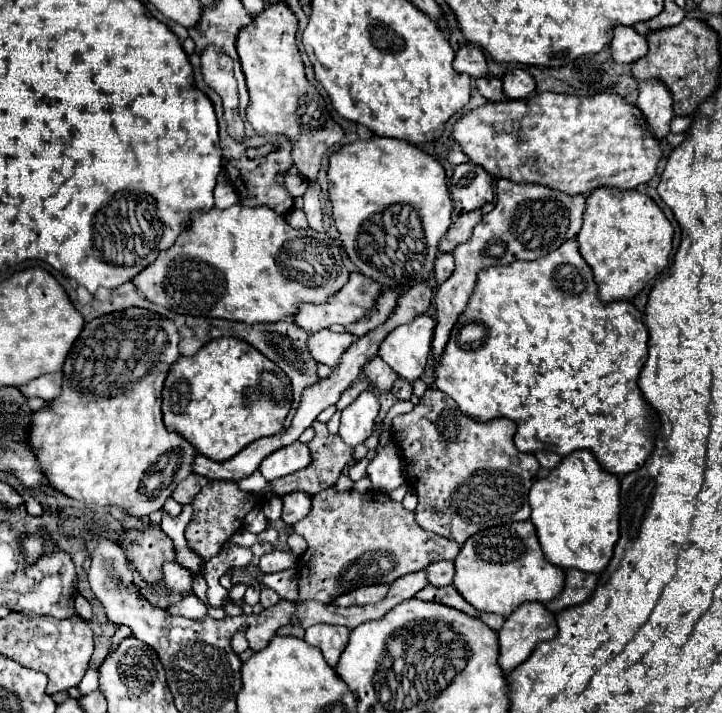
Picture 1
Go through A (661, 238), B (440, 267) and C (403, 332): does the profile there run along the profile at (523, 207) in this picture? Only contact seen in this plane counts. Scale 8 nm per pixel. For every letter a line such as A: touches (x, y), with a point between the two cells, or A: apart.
A: touches (581, 218)
B: touches (452, 272)
C: touches (433, 332)

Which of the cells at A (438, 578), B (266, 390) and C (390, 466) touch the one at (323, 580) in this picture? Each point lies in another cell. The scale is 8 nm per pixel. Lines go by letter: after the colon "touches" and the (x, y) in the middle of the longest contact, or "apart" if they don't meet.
A: touches (439, 560)
B: apart
C: touches (381, 491)

